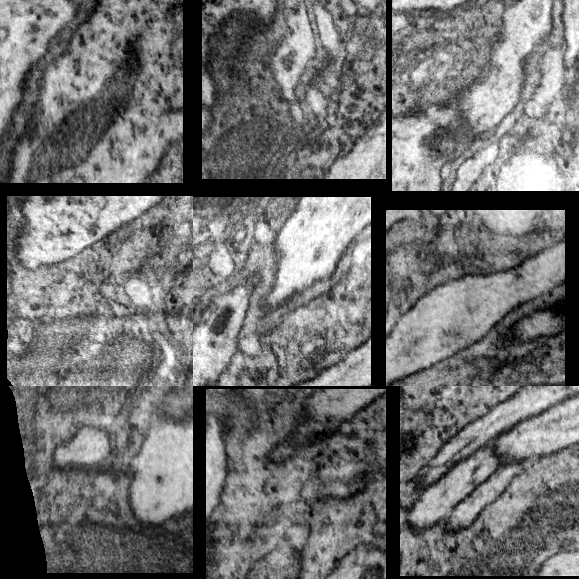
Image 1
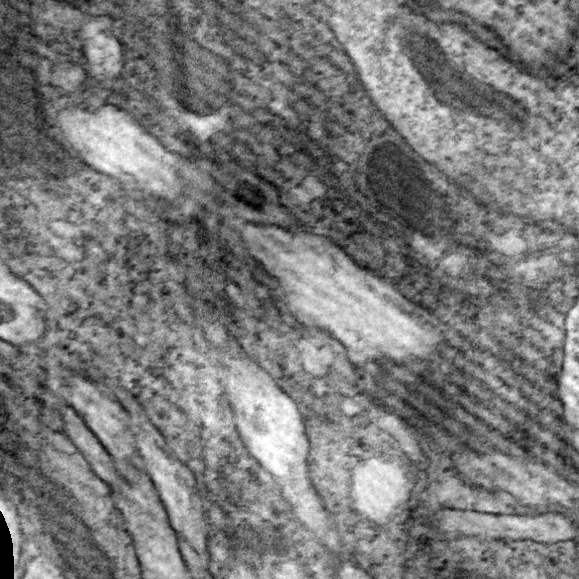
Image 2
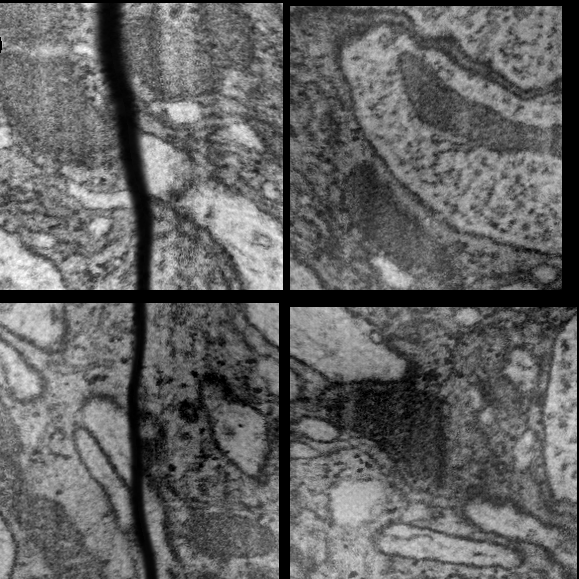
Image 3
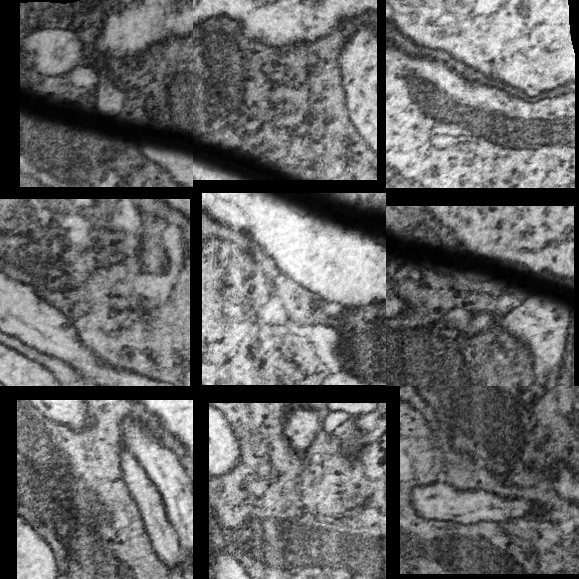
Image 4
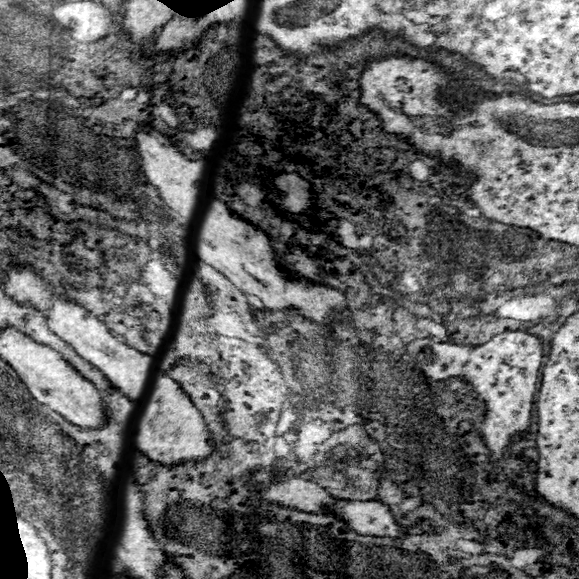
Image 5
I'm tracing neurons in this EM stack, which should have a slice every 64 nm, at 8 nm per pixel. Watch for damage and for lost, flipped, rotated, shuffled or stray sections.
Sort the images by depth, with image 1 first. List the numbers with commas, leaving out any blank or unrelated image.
1, 2, 3, 4, 5

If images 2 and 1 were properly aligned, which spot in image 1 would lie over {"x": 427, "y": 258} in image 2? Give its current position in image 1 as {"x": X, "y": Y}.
{"x": 316, "y": 129}

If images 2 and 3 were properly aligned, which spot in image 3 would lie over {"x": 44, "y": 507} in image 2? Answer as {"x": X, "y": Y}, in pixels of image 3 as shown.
{"x": 38, "y": 514}

